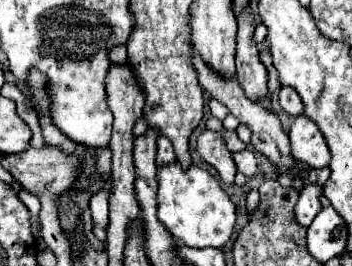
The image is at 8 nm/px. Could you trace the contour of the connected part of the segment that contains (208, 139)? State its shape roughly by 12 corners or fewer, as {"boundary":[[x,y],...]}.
{"boundary":[[203,130],[195,150],[225,184],[237,174],[219,132]]}

